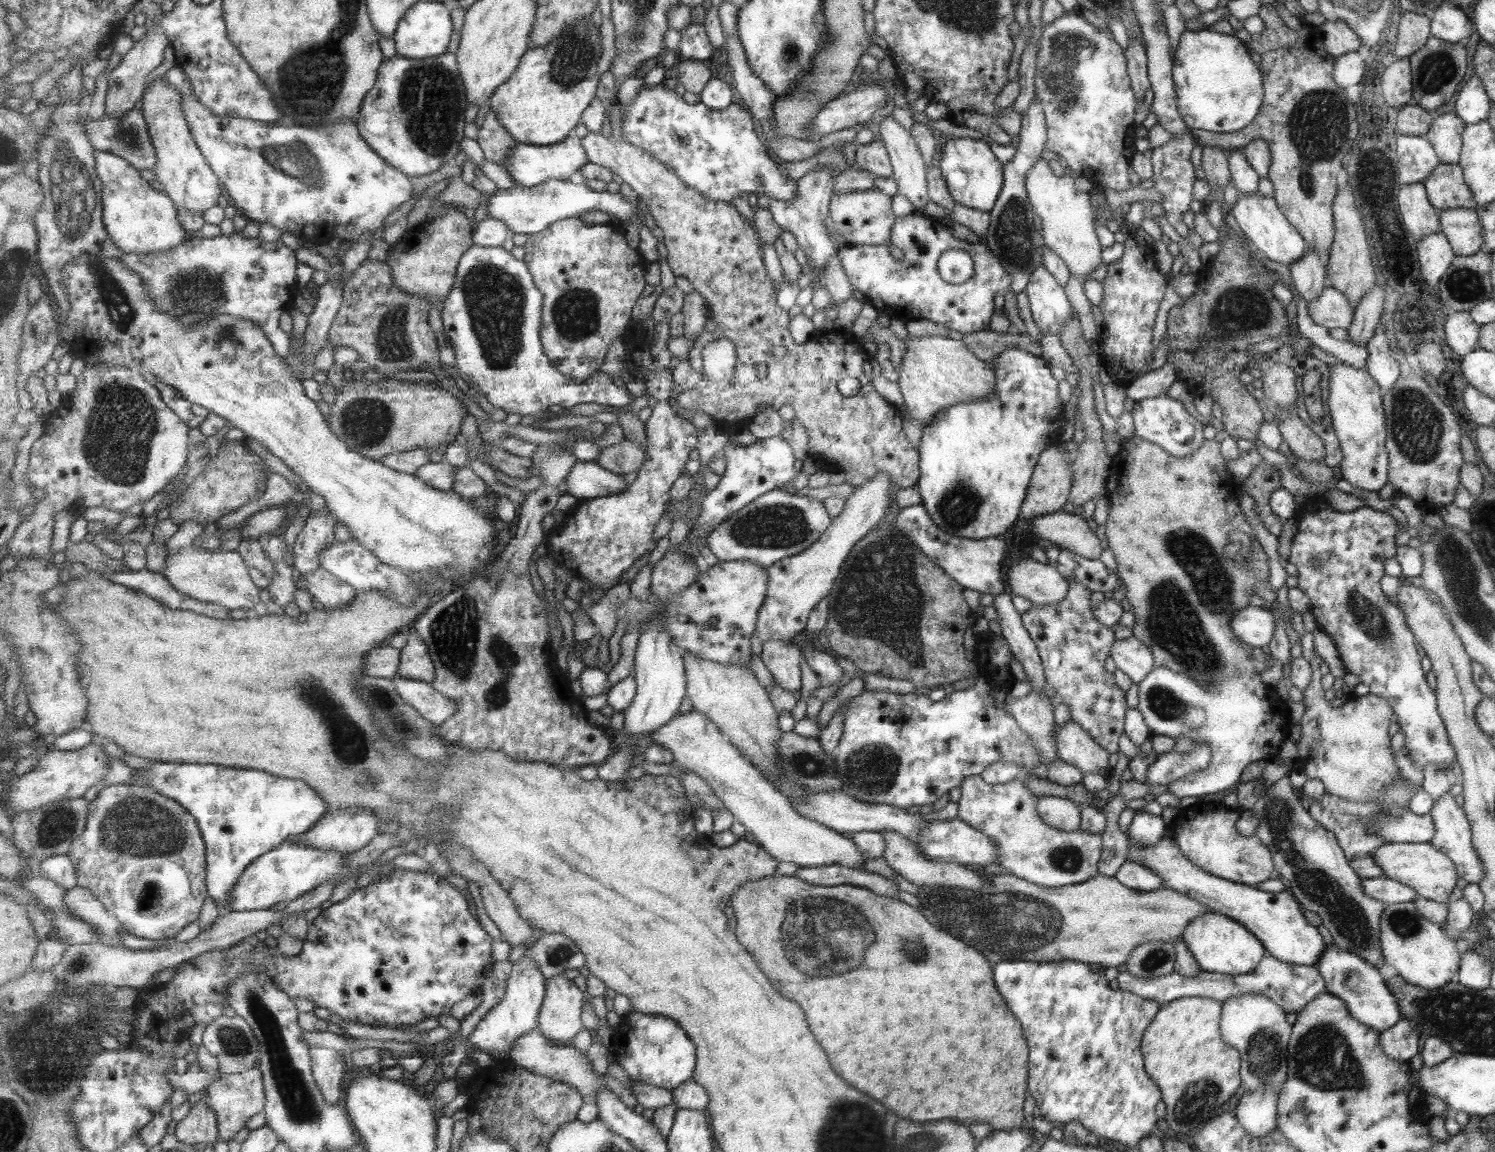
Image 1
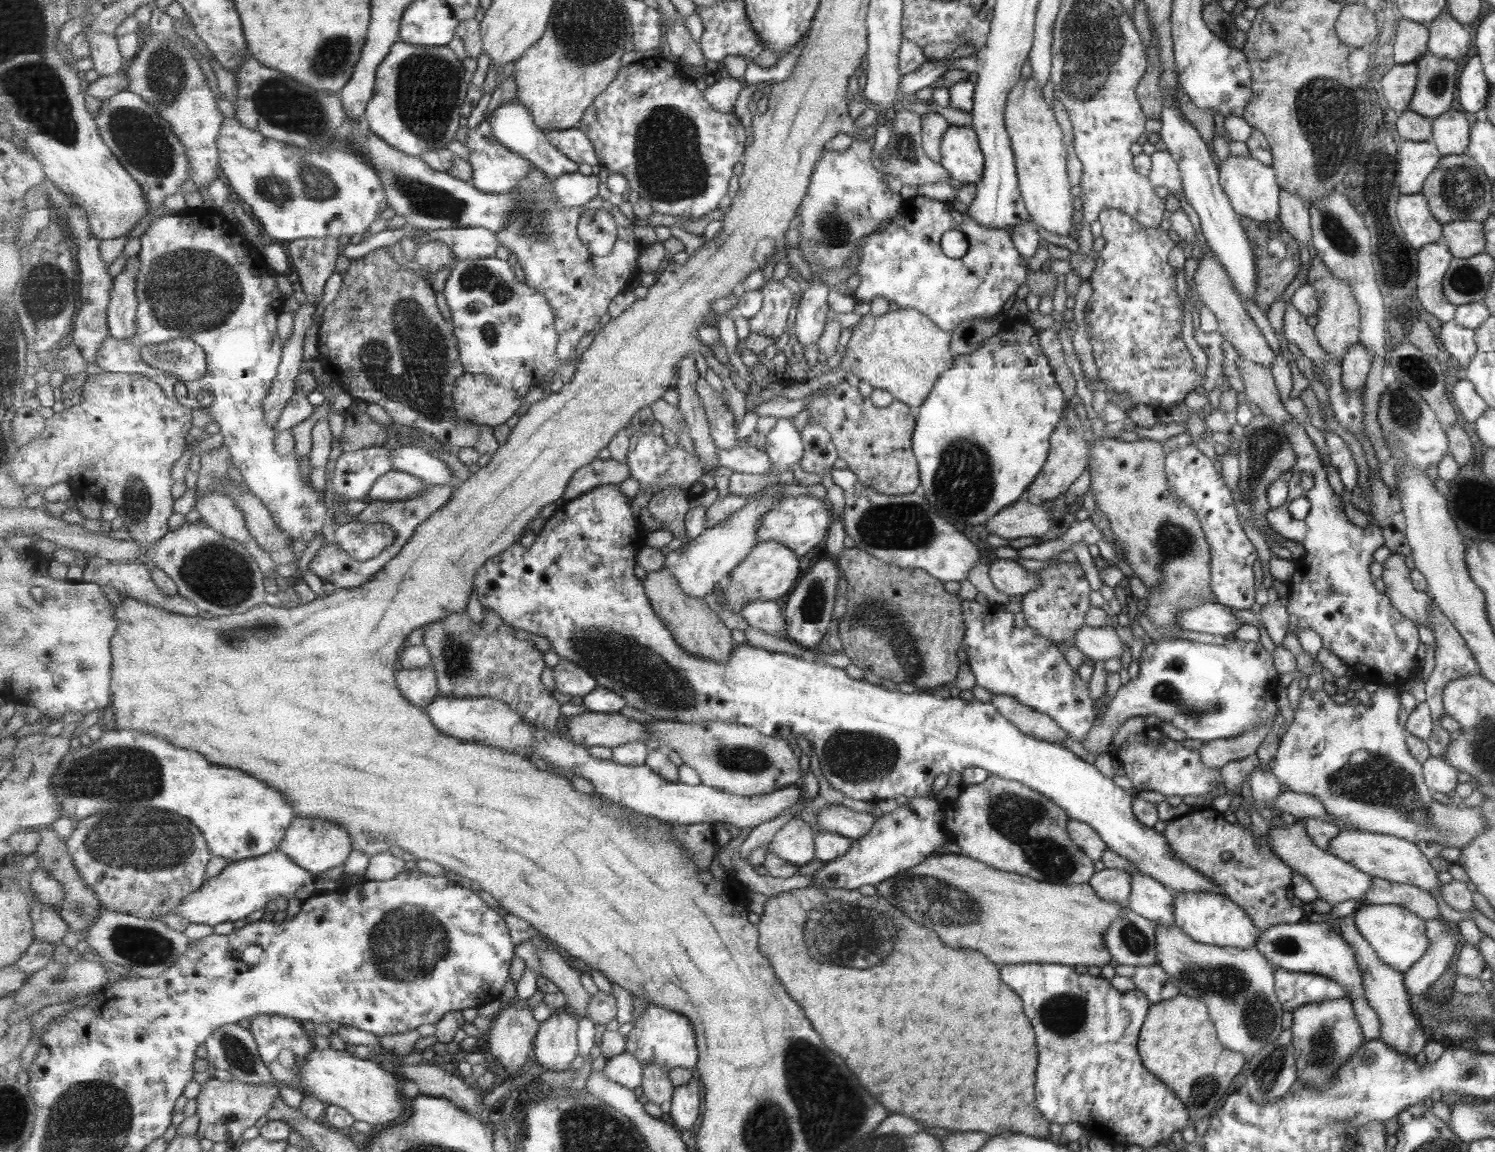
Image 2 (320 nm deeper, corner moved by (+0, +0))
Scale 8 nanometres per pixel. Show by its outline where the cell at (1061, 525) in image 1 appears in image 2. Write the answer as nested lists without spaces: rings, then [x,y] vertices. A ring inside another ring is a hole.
[[[1018,498],[983,522],[983,526],[988,534],[1010,540],[1021,536],[1040,537],[1057,522],[1058,519],[1053,519],[1043,506],[1032,505]]]

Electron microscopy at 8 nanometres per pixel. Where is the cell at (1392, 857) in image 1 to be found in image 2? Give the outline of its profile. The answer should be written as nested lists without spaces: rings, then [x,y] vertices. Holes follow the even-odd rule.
[[[1345,828],[1341,829],[1330,840],[1327,851],[1339,857],[1339,860],[1354,865],[1355,868],[1362,870],[1371,877],[1416,886],[1427,892],[1435,889],[1440,894],[1441,886],[1437,884],[1435,878],[1437,870],[1429,863],[1426,856],[1423,856],[1417,844],[1411,841],[1396,836]]]

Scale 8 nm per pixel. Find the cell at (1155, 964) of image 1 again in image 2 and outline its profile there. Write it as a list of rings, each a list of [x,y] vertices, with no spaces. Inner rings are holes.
[[[1125,908],[1103,932],[1102,943],[1114,964],[1147,966],[1156,962],[1154,939],[1154,924]]]

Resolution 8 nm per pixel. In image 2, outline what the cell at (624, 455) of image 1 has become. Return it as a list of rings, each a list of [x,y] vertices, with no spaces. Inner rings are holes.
[[[613,458],[607,461],[596,459],[574,474],[562,498],[572,501],[585,493],[594,491],[598,486],[619,485],[627,478],[631,478],[629,464],[618,462]]]

